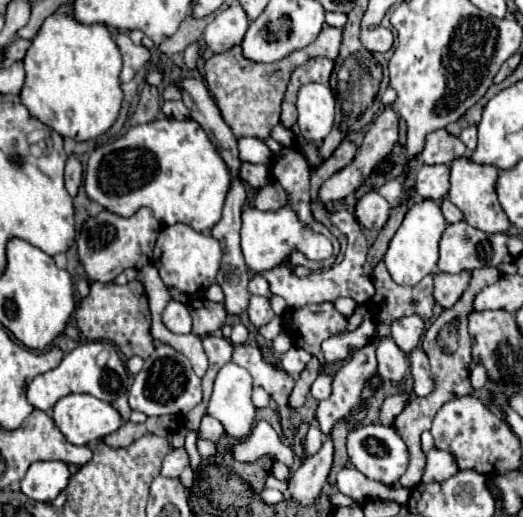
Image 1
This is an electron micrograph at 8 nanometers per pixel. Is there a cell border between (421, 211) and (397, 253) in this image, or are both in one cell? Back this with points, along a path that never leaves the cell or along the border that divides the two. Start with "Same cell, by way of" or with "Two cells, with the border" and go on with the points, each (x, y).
Same cell, by way of (414, 224)

